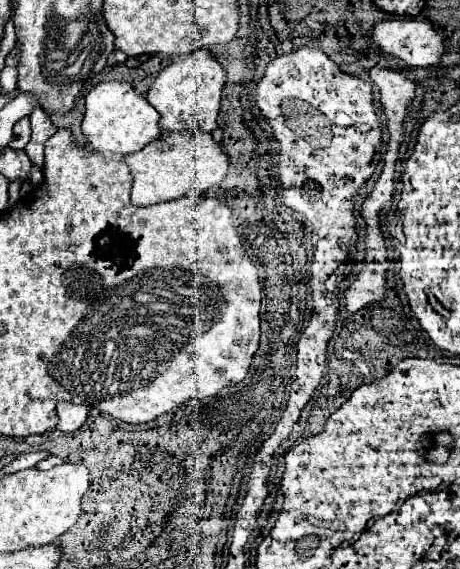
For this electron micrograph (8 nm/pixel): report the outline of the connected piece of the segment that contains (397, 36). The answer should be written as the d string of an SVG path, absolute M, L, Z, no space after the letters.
M382 20L382 22L376 22L372 32L370 32L370 40L376 42L384 54L396 56L396 58L404 60L408 66L422 66L422 68L432 66L440 60L440 54L444 52L442 36L428 22L418 22L418 20Z

